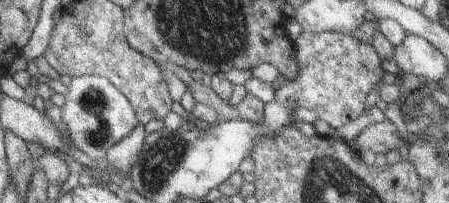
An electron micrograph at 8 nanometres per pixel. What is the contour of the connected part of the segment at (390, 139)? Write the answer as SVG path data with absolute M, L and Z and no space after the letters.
M389 120L378 122L365 128L354 140L349 142L353 151L371 150L375 154L379 152L387 153L395 148L401 152L401 158L407 156L407 144L399 135L395 123Z

